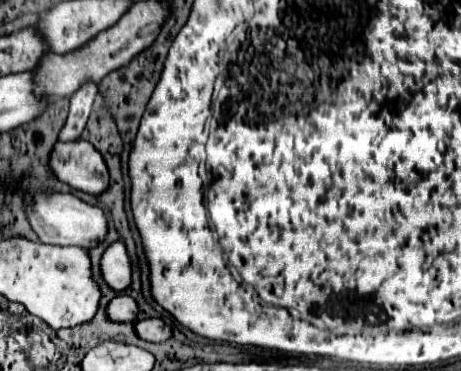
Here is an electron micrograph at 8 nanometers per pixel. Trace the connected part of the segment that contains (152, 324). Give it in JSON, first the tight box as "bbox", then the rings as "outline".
{"bbox":[135,319,171,343],"outline":[[[145,319],[135,323],[135,331],[141,339],[153,341],[153,343],[163,343],[171,339],[171,327],[163,319]]]}

